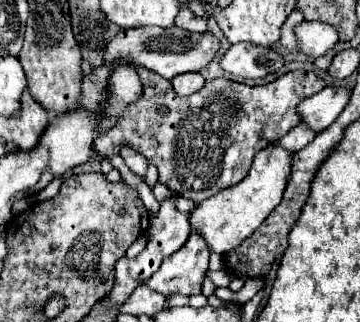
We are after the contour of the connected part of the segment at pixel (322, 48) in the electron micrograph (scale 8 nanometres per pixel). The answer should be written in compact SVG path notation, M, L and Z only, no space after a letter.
M316 20L300 22L298 26L294 26L294 34L298 40L298 50L312 58L328 54L338 42L338 32L330 24Z

